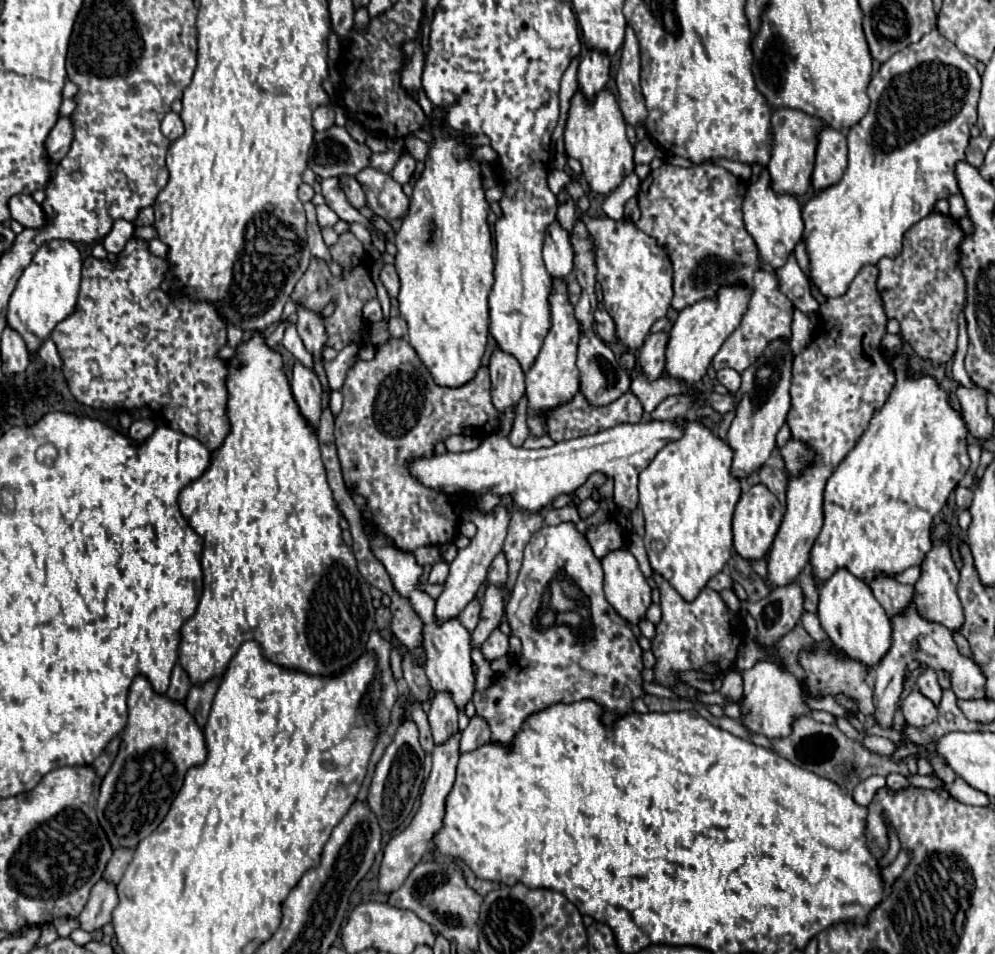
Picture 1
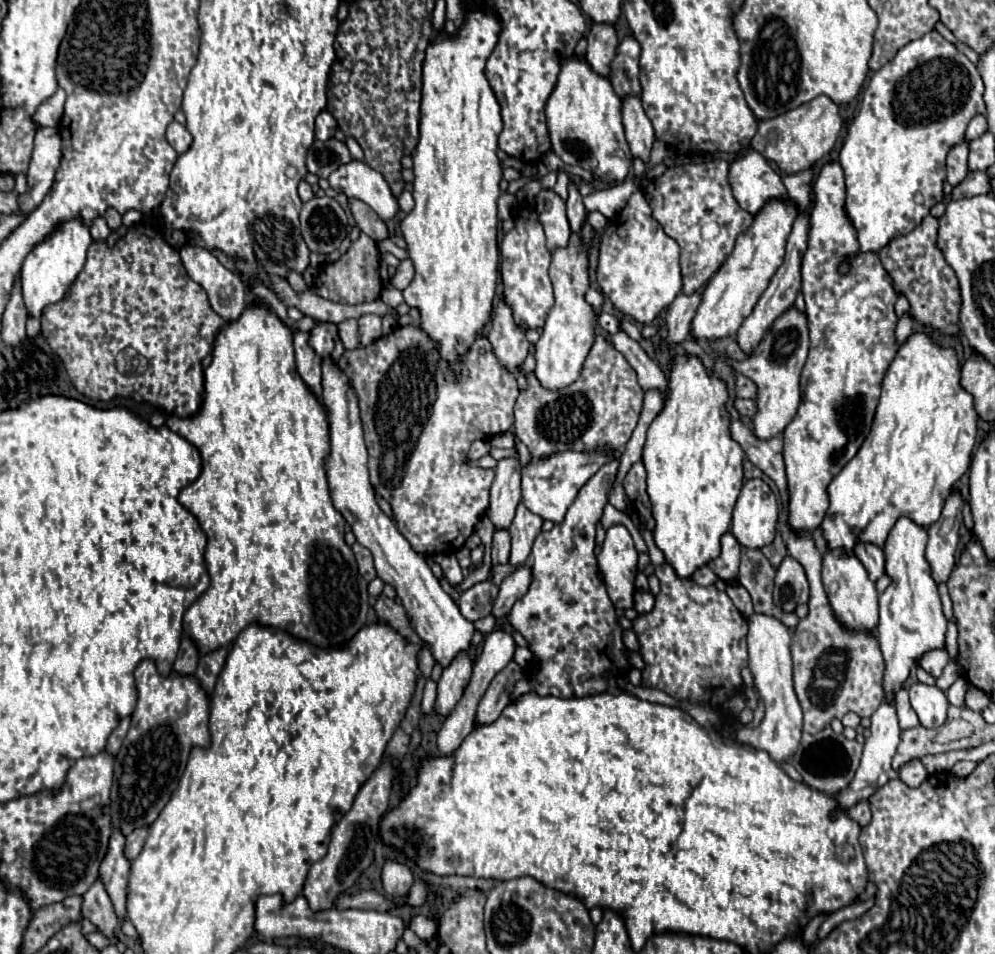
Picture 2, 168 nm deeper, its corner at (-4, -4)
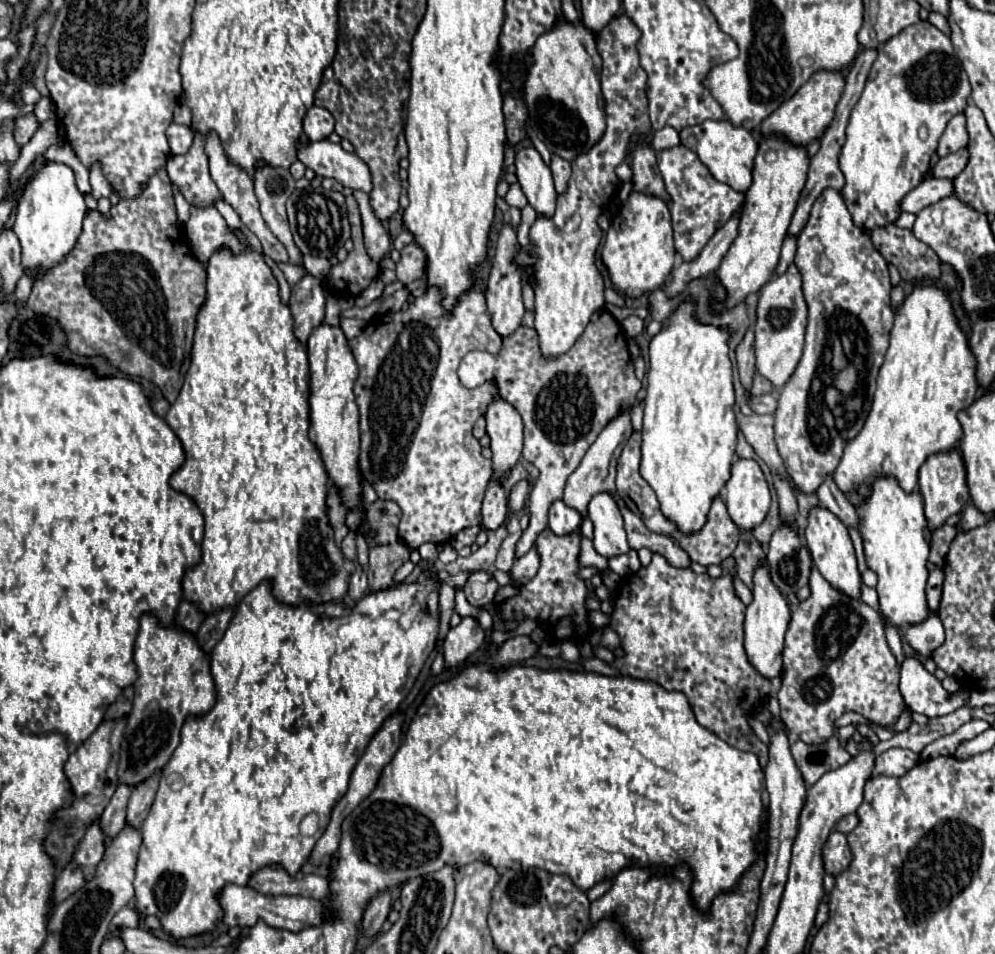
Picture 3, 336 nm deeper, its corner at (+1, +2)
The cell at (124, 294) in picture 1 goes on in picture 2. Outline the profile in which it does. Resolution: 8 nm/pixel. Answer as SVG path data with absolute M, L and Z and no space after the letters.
M147 222L129 228L127 234L121 240L115 242L113 248L109 248L105 240L93 240L91 246L89 246L89 252L87 252L85 268L79 272L79 276L75 278L75 282L69 286L65 298L59 300L59 302L55 302L55 304L45 306L43 308L43 314L41 314L41 334L47 338L47 342L51 340L51 348L63 360L71 382L75 384L75 388L81 394L85 394L87 398L93 398L93 400L103 400L103 402L109 402L115 396L143 400L143 402L155 404L155 406L163 408L165 412L175 414L175 416L181 416L181 418L193 416L201 408L201 402L203 402L203 366L201 366L201 360L212 351L213 342L217 335L217 330L221 328L221 324L225 324L225 320L217 312L213 312L213 308L209 308L207 292L197 282L193 282L189 278L189 274L185 272L183 262L181 262L181 256L179 256L179 250L175 250L173 246L169 246L165 242L163 234L159 232L159 228L157 226L151 226Z

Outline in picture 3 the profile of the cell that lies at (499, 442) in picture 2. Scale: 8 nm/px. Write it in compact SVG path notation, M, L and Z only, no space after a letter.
M498 400L488 406L486 424L492 440L490 448L496 482L502 486L508 470L512 470L522 456L522 418L508 402Z

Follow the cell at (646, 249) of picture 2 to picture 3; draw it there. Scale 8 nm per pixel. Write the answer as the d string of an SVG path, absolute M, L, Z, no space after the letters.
M632 192L612 220L600 252L612 284L628 298L650 294L664 286L674 266L674 254L670 212L664 200Z

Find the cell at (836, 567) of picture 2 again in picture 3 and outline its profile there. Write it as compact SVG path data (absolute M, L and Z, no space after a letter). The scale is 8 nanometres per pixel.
M814 508L808 516L808 526L806 526L806 546L812 554L812 560L816 564L816 568L820 570L820 574L824 576L824 580L840 590L842 594L850 596L850 598L860 598L860 586L862 586L862 576L858 572L858 564L856 564L856 554L854 554L854 546L848 534L848 528L828 510L824 508Z

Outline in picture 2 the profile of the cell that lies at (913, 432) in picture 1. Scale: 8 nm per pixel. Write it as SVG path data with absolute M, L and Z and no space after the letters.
M913 332L897 350L885 378L883 392L875 412L869 436L851 462L829 484L831 506L821 524L829 548L847 548L853 552L853 540L869 540L871 544L885 544L889 528L897 516L907 516L921 526L933 524L941 516L945 496L953 484L967 472L973 446L977 440L977 412L973 396L961 386L959 356L953 348L943 348L925 332Z

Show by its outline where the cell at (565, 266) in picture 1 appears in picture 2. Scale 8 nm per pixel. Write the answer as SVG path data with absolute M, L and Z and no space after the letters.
M545 188L535 196L535 210L547 236L547 248L563 248L569 242L571 234L565 216L565 202L551 188Z

